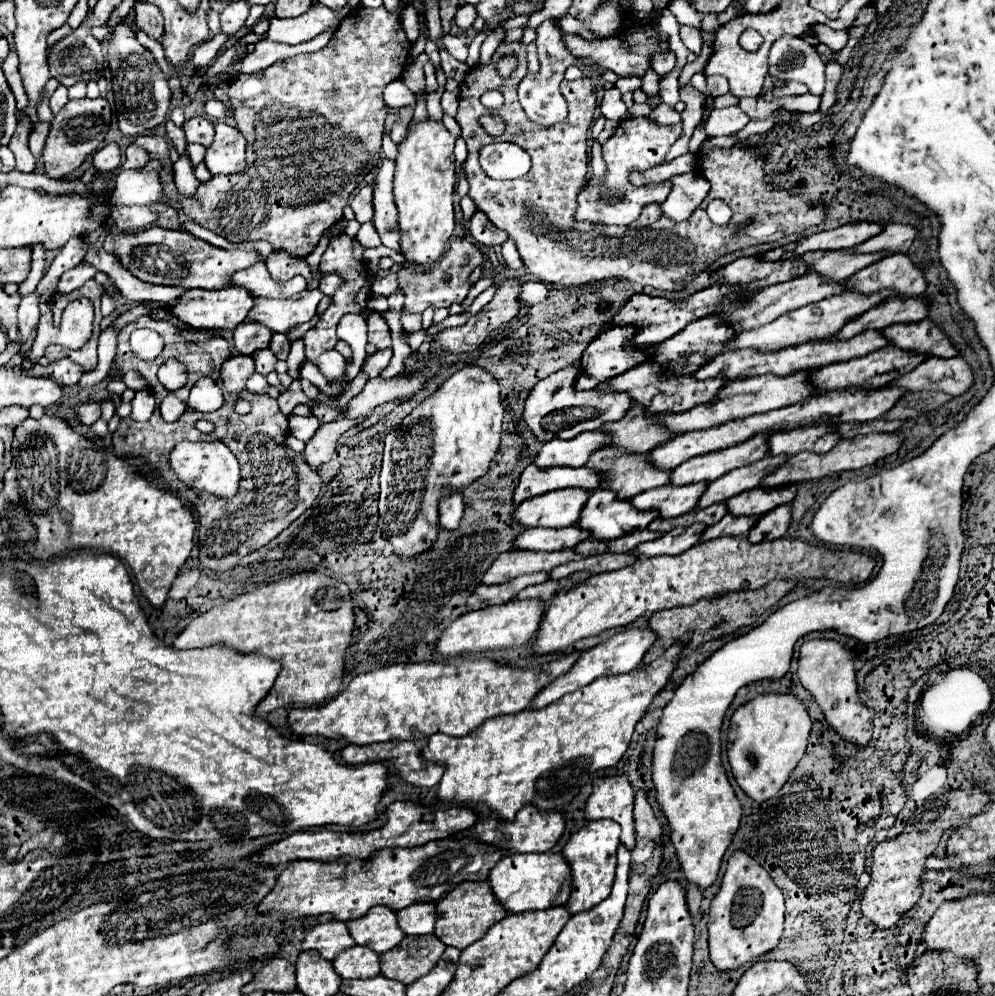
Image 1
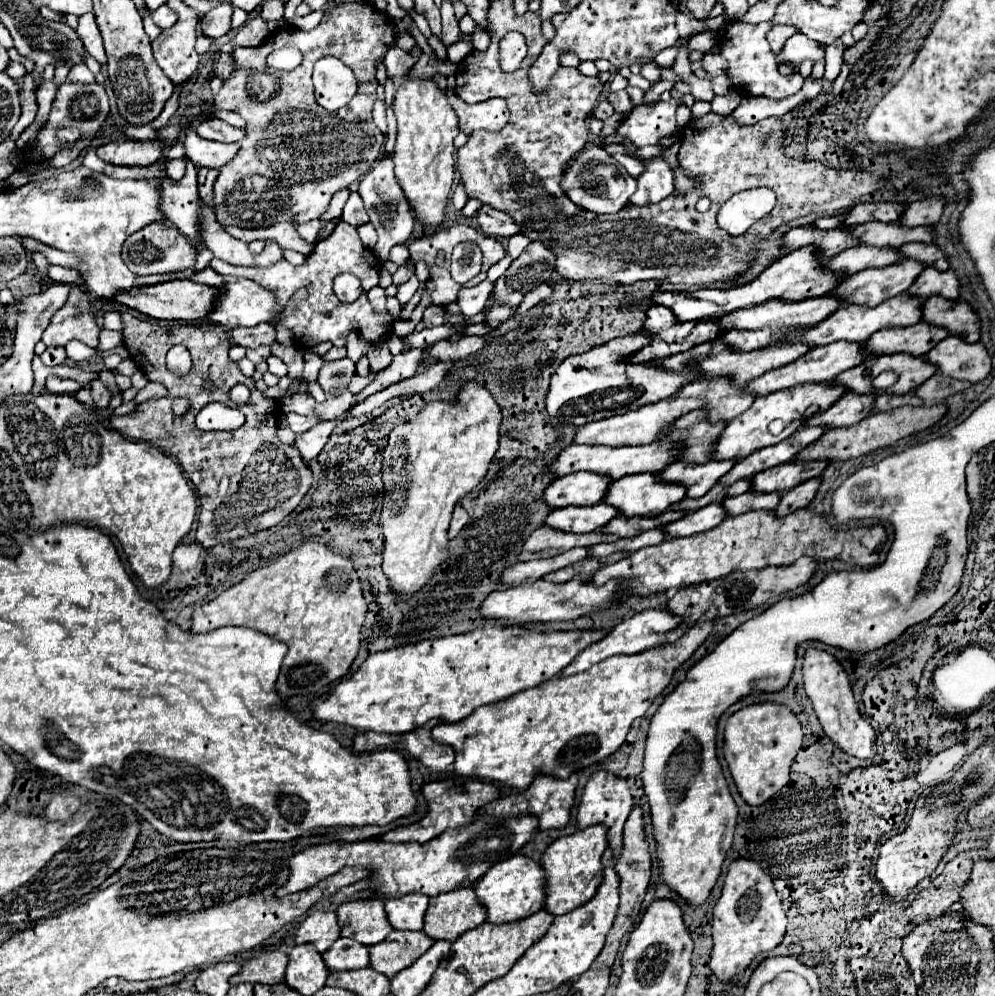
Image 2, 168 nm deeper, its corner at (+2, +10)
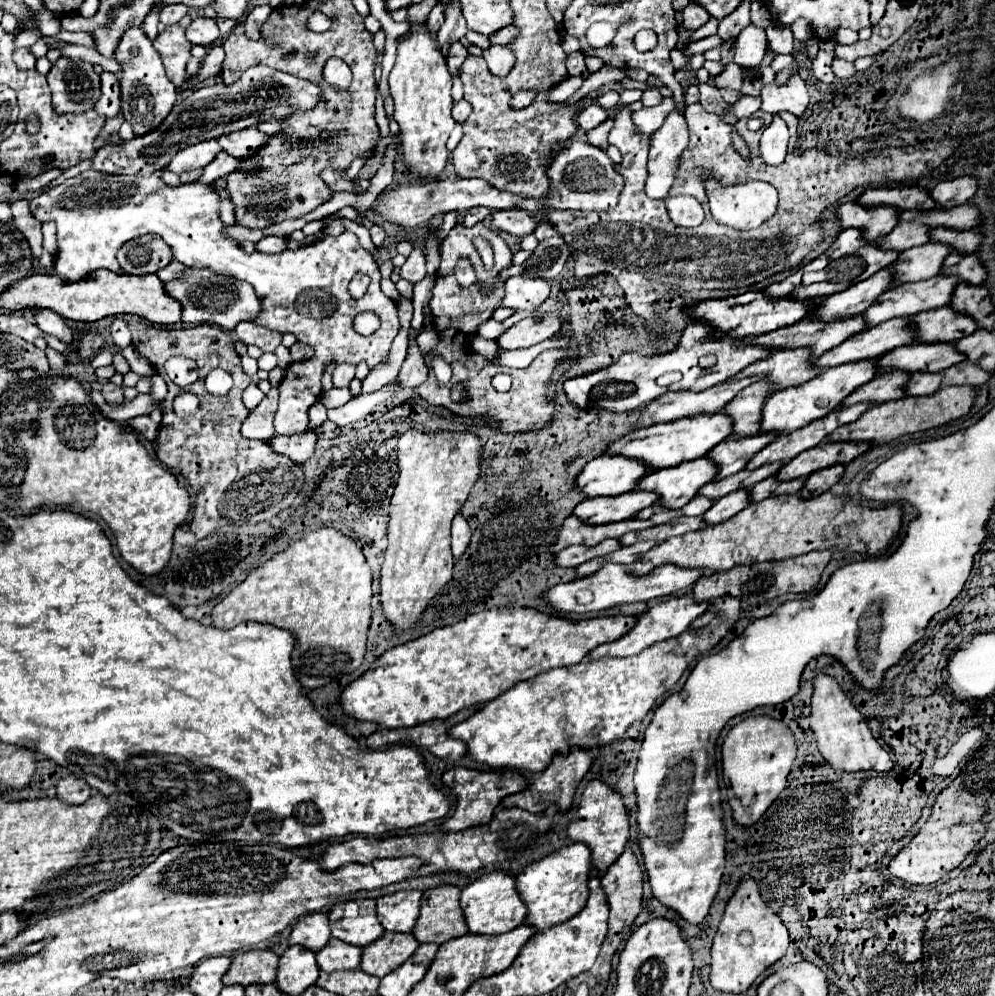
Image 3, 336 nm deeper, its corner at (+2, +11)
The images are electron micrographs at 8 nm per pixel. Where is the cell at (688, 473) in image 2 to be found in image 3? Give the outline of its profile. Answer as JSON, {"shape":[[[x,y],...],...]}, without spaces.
{"shape":[[[757,433],[757,435],[749,435],[749,437],[731,435],[725,441],[721,441],[707,455],[709,459],[713,459],[717,463],[717,469],[719,469],[717,479],[729,477],[729,475],[745,469],[745,465],[751,461],[751,457],[755,453],[759,453],[765,445],[775,441],[775,437],[777,437],[777,433]]]}

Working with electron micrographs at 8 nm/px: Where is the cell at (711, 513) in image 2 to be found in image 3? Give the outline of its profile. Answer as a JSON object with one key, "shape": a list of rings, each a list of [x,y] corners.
{"shape":[[[737,489],[721,499],[715,501],[715,505],[703,515],[707,525],[715,525],[715,523],[723,523],[727,519],[731,519],[733,515],[737,515],[739,511],[743,511],[747,505],[751,505],[751,497],[749,497],[749,489]]]}

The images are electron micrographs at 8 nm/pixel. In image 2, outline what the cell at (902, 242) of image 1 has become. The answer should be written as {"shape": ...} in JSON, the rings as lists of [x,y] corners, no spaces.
{"shape":[[[929,198],[929,200],[923,200],[923,202],[913,202],[901,214],[897,224],[899,226],[907,226],[907,228],[931,226],[931,224],[935,224],[941,218],[943,206],[945,206],[945,200],[939,200],[939,198]]]}

